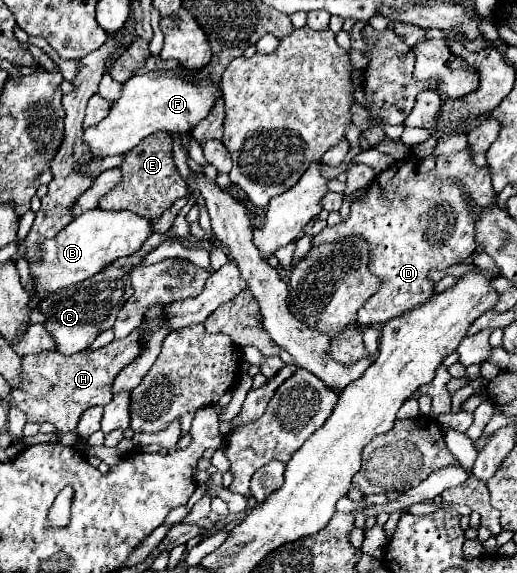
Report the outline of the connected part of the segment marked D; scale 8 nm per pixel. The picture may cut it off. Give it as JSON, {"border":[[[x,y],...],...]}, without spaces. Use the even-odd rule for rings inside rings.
{"border":[[[467,149],[453,153],[453,155],[437,157],[437,165],[429,173],[417,173],[417,165],[413,163],[413,157],[409,157],[405,161],[395,163],[393,167],[389,167],[389,171],[385,171],[385,175],[375,177],[375,181],[369,185],[365,197],[351,205],[349,217],[345,221],[341,221],[335,227],[325,227],[319,235],[315,235],[313,247],[321,245],[321,243],[335,241],[335,239],[345,237],[345,235],[361,235],[371,245],[369,271],[373,275],[379,275],[383,279],[383,283],[381,283],[377,295],[373,295],[359,309],[359,315],[357,315],[359,325],[387,323],[389,319],[395,319],[395,317],[403,315],[405,311],[419,307],[421,303],[429,301],[429,297],[433,295],[433,289],[435,289],[429,273],[433,269],[445,271],[447,267],[459,265],[463,259],[467,259],[477,249],[475,239],[473,239],[475,237],[475,221],[467,209],[467,201],[463,197],[465,191],[481,207],[491,205],[491,201],[495,199],[495,193],[491,187],[489,167],[485,167],[485,169],[475,167],[475,163],[469,159]]]}

